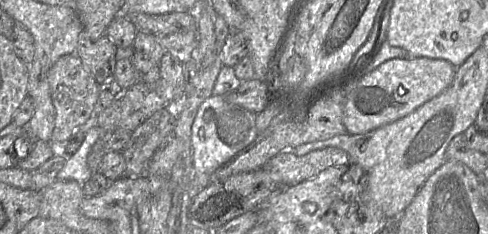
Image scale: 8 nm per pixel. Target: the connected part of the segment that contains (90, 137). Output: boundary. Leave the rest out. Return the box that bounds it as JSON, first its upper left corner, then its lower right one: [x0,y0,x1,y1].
[58,127,102,184]

